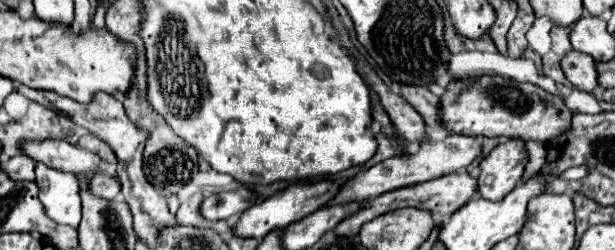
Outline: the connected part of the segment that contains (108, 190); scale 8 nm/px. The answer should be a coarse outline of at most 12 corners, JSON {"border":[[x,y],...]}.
{"border":[[96,174],[88,190],[96,198],[112,200],[120,184],[110,174]]}

